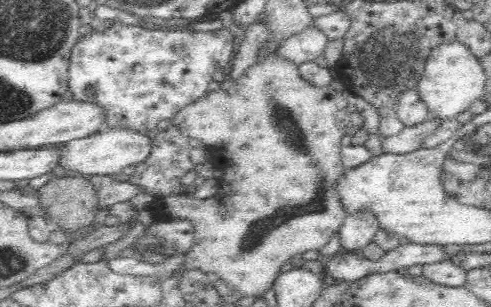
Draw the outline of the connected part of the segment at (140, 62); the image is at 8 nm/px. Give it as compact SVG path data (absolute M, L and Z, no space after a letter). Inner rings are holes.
M115 22L104 32L93 31L90 36L78 39L70 63L69 89L76 99L95 99L104 104L110 110L110 126L130 126L147 132L154 129L161 119L172 119L185 105L208 91L212 73L218 67L227 69L236 41L224 27L217 31L195 32Z

